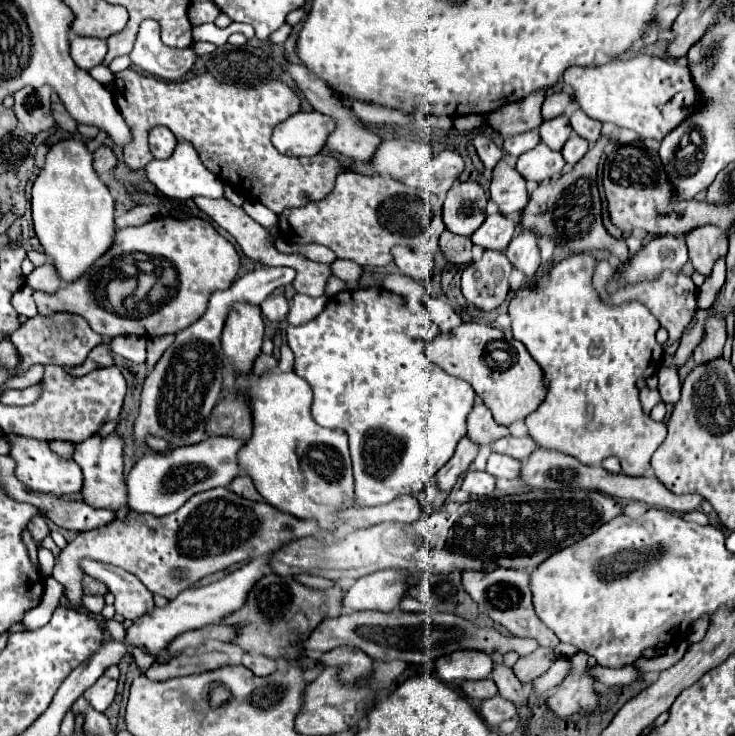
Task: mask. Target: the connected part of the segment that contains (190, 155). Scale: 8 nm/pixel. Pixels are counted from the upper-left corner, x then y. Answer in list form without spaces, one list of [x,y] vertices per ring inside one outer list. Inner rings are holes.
[[[180,142],[174,150],[174,154],[166,160],[150,160],[146,164],[146,176],[148,180],[168,198],[174,200],[188,200],[194,196],[204,196],[206,198],[218,199],[224,197],[223,182],[218,176],[214,176],[212,172],[208,172],[208,168],[204,168],[200,164],[200,158],[196,154],[196,150],[188,144],[188,142]]]

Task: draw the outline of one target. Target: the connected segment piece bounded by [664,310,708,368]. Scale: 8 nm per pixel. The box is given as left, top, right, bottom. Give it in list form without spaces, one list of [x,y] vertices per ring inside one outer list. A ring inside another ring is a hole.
[[[696,310],[696,316],[692,318],[692,324],[682,334],[682,342],[680,342],[678,352],[672,358],[664,358],[664,364],[672,364],[672,366],[680,368],[686,362],[686,358],[692,354],[692,350],[704,338],[704,318],[706,318],[706,314],[708,314],[706,310]]]

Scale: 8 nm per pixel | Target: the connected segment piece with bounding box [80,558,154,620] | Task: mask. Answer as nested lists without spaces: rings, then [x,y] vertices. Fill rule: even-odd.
[[[90,558],[80,560],[80,568],[84,574],[108,586],[108,590],[116,596],[116,602],[114,602],[116,612],[122,614],[124,618],[136,620],[136,616],[142,616],[144,612],[148,612],[148,608],[154,608],[152,592],[134,574],[118,566],[102,564]]]

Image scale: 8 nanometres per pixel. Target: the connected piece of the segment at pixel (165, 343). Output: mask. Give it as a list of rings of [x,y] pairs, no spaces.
[[[174,334],[168,336],[158,336],[158,338],[148,338],[148,356],[146,356],[146,366],[148,370],[154,368],[154,364],[160,360],[164,350],[174,342]]]

